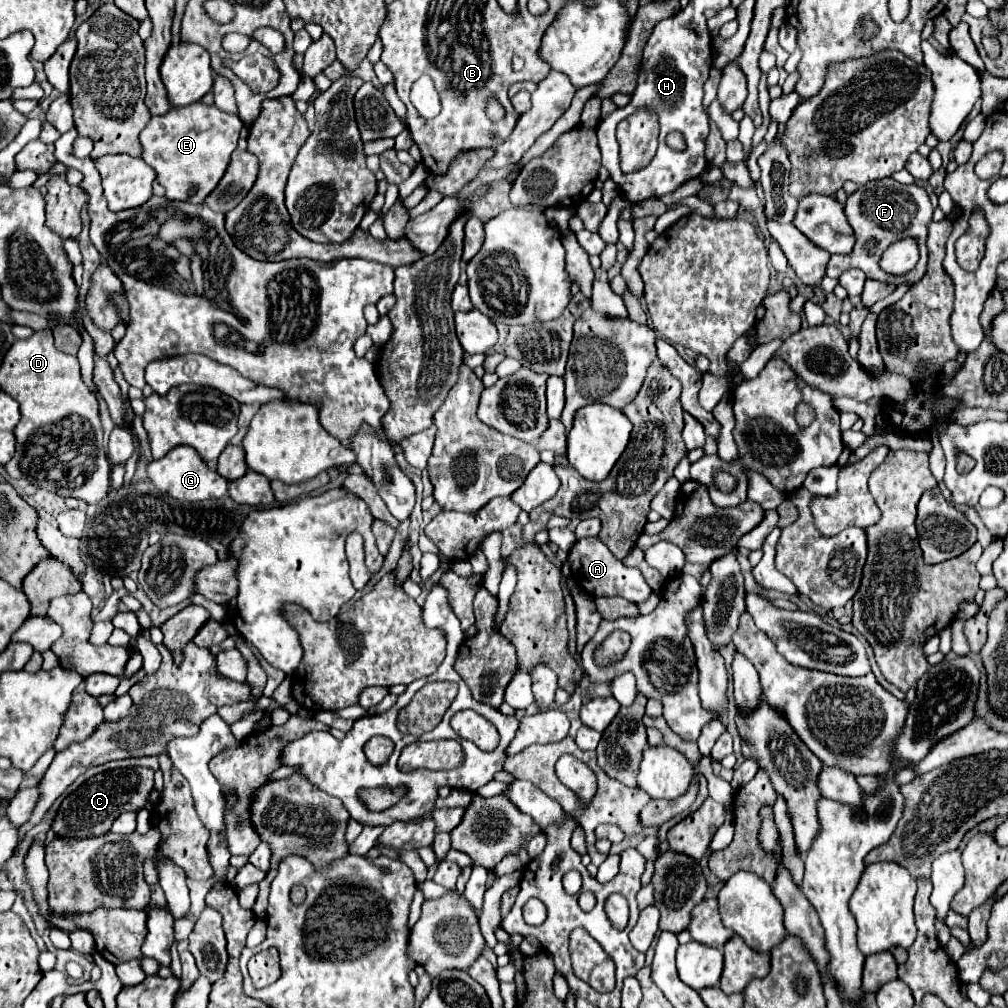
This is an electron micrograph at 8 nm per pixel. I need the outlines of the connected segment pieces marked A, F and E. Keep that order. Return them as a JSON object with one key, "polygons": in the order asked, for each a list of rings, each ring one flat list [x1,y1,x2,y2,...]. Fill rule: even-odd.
{"polygons":[[[597,537,577,539,569,551,569,563,571,575,577,579,577,583,595,597,625,597,627,601,639,603,651,595,651,587,645,583,641,571,623,565]],[[879,179,879,181,869,181,863,189,855,191,853,195,849,195,847,203,845,203,845,215,849,225,855,231,857,243,853,253,849,255,831,255,829,263,827,263,827,275,829,277,839,277,841,273,845,273,847,269,861,269,869,279,877,279,877,281,885,281,885,283,917,283,923,275,925,275,925,265,927,265,927,225,931,223,933,217,933,205,925,193,925,189,917,187,917,185,901,185,895,183,893,179],[911,237,917,241,919,245,919,261,917,267,913,271,907,271,903,275,891,275,887,271,883,271,879,267,879,259,883,257,883,251,899,241]],[[203,103,187,105,183,109,171,109,165,115,151,117,149,125,141,131,141,145,143,145,143,161,155,169,157,181,165,187,165,197,175,201,187,201,187,203,203,203,209,193,217,187,221,177,227,171,229,157,237,147,239,131,243,127,243,121,239,121,237,115,227,115,219,111,215,105,207,107]]]}

